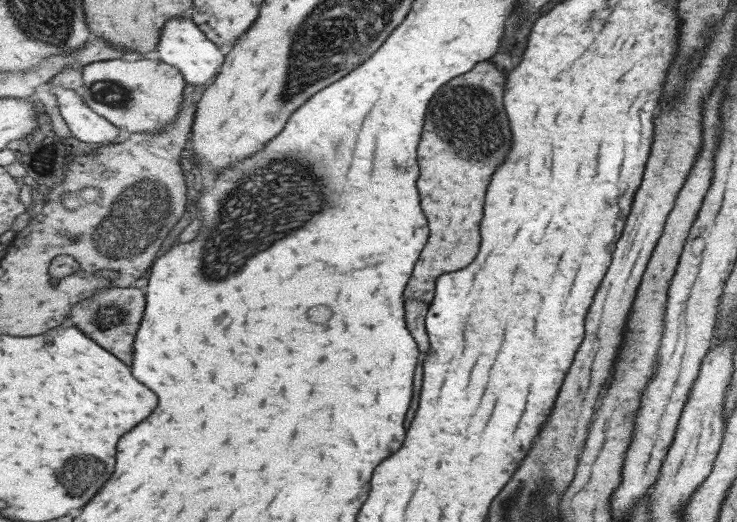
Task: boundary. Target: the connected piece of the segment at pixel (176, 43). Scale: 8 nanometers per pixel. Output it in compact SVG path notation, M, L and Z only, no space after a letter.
M187 18L173 20L173 24L165 28L165 40L161 40L161 44L157 46L157 52L162 61L179 68L184 73L187 84L191 86L203 86L209 80L216 78L225 62L223 52L217 48L217 45L203 30L197 28L193 20L187 20Z

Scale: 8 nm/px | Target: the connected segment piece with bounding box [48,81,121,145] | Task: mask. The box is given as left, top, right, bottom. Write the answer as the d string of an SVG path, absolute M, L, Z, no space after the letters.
M49 81L50 88L56 96L58 102L60 115L64 118L66 124L68 125L73 136L77 140L83 140L83 142L91 142L91 144L103 144L110 145L119 138L119 127L115 126L113 122L107 120L105 116L97 114L84 100L81 91L71 90L71 88L66 88L65 86L53 86L53 82Z

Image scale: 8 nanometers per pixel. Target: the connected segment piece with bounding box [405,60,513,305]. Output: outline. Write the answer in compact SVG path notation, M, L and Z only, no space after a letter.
M485 60L476 64L472 71L453 78L452 82L441 87L429 106L422 133L425 136L422 136L421 148L419 148L419 164L421 164L419 188L421 188L421 204L425 208L425 214L429 216L431 238L421 256L421 264L417 264L417 272L413 274L413 280L409 282L409 288L405 290L405 298L415 298L430 305L436 298L437 278L443 274L467 268L479 254L479 244L481 244L479 228L483 220L485 194L487 194L493 174L507 160L513 148L513 132L511 132L511 122L509 122L504 99L507 80L506 74L497 70L491 61Z

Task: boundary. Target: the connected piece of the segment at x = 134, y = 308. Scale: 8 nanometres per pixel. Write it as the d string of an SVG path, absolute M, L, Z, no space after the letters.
M103 288L91 299L75 304L69 324L77 325L81 331L93 336L93 340L97 340L103 348L109 348L109 352L117 352L125 364L133 364L133 344L145 316L146 304L147 291L142 288Z

